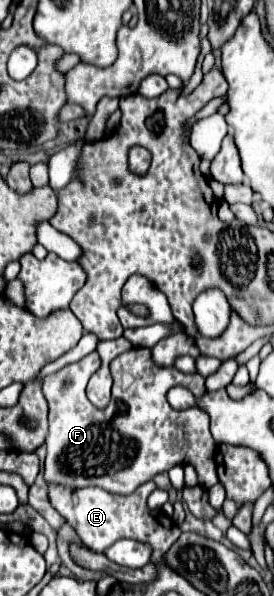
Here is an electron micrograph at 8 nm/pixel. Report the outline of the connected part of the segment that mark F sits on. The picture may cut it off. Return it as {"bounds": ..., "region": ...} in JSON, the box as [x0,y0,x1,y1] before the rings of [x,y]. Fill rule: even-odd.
{"bounds":[42,348,218,494],"region":[[[132,348],[110,362],[110,372],[114,378],[112,402],[104,410],[100,410],[86,398],[88,378],[100,368],[100,364],[102,362],[98,352],[90,352],[80,362],[64,366],[60,372],[46,376],[42,382],[42,392],[50,408],[50,430],[46,436],[48,454],[44,462],[46,484],[58,484],[72,490],[98,486],[112,494],[132,494],[138,486],[150,482],[158,472],[168,472],[176,464],[192,464],[198,472],[198,484],[204,488],[212,488],[218,482],[218,476],[216,464],[212,460],[212,450],[216,448],[216,444],[210,436],[210,416],[198,406],[174,410],[166,400],[166,394],[172,386],[184,386],[196,398],[202,398],[202,394],[206,392],[204,376],[186,376],[178,372],[178,368],[154,368],[148,348]]]}

